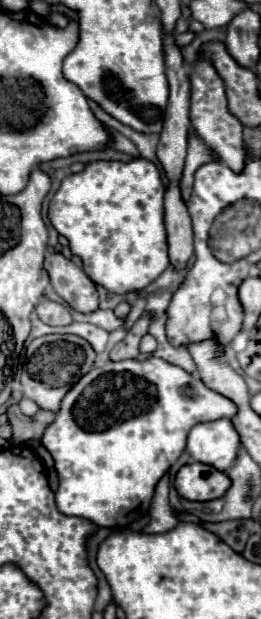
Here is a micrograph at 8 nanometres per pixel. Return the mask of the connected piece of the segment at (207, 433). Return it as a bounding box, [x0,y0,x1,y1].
[186,418,240,470]

